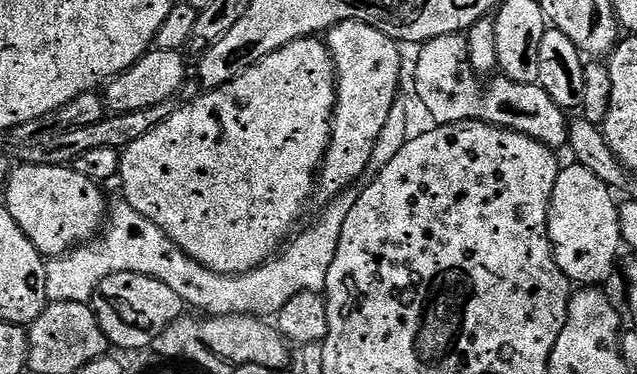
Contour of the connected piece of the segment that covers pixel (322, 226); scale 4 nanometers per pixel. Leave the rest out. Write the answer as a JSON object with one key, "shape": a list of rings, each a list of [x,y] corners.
{"shape":[[[356,187],[340,192],[328,201],[325,213],[302,236],[294,235],[271,260],[243,272],[239,276],[224,276],[212,272],[195,262],[178,244],[171,242],[167,234],[155,222],[143,218],[139,210],[118,202],[110,207],[100,233],[92,240],[78,244],[61,256],[52,257],[45,265],[47,294],[54,304],[79,302],[89,304],[103,278],[116,272],[143,274],[163,282],[190,309],[198,308],[205,316],[255,316],[273,318],[295,294],[321,292],[327,282],[327,270],[335,262],[335,250],[339,250],[339,238],[343,234],[343,222],[351,214],[359,192]]]}

